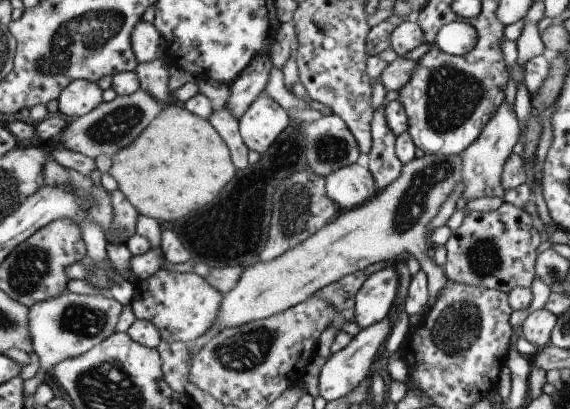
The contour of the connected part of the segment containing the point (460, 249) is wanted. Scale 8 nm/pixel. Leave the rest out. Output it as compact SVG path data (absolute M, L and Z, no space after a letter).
M505 201L493 211L479 212L470 211L458 228L452 231L451 237L445 244L447 249L447 260L444 270L450 282L464 283L484 287L487 289L498 289L510 292L514 287L529 288L535 276L535 252L540 242L538 230L532 225L530 215L522 209L514 207Z

